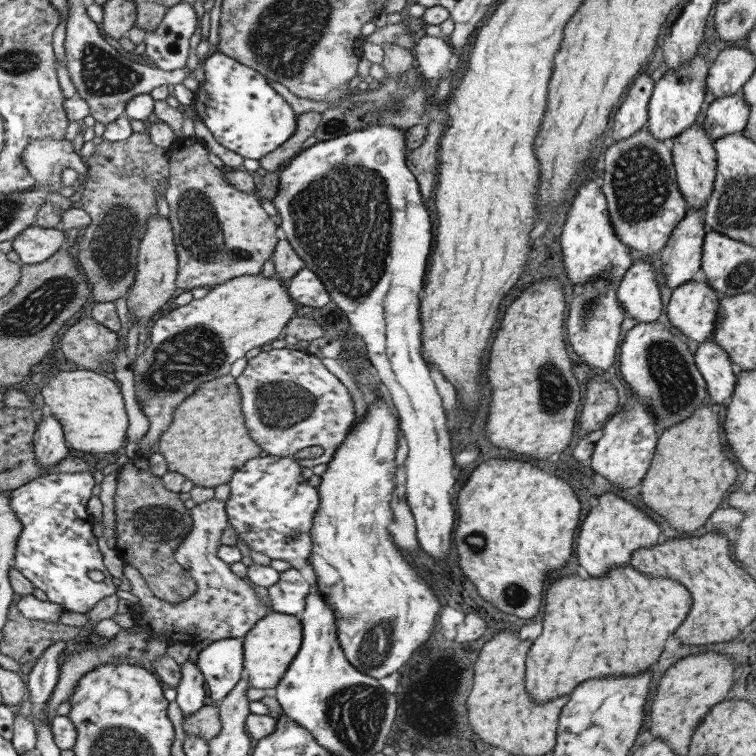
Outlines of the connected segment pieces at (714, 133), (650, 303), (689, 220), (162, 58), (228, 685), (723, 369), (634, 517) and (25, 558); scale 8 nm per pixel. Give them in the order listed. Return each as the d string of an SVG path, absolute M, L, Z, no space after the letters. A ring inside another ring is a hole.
M739 90L736 94L715 98L705 110L705 134L715 141L726 134L742 132L748 117L748 106Z
M642 260L634 262L623 273L616 288L616 301L635 323L651 323L657 319L663 308L659 297L653 269Z
M705 210L689 211L673 228L664 249L660 251L661 274L669 290L699 276Z
M177 3L165 11L161 22L152 31L145 32L143 39L144 53L157 68L172 71L185 66L187 42L189 42L189 37L193 34L195 28L195 17L191 3Z
M221 639L211 641L203 650L197 653L195 660L197 669L204 679L204 688L213 704L217 705L235 684L240 680L242 674L242 639Z
M712 339L698 344L694 354L696 369L705 381L707 399L716 406L729 398L737 376L731 370L728 354Z
M603 493L599 495L597 501L592 502L587 515L581 520L579 526L579 534L575 540L575 558L577 564L587 572L589 576L603 576L605 570L609 570L614 566L626 566L630 561L630 556L641 548L649 548L657 543L657 538L661 534L661 529L651 522L651 519L641 511L641 509L631 505L629 501L620 499L613 493Z
M91 472L77 473L49 473L37 476L33 480L8 491L9 508L16 515L22 526L14 546L12 567L18 570L33 586L45 593L47 601L61 605L63 612L80 612L85 614L89 608L99 600L115 593L116 586L111 581L112 576L107 573L101 553L97 549L96 538L91 527L94 518L87 515L85 504L91 495L91 488L95 486ZM88 570L99 570L103 574L103 581L94 582L87 577Z

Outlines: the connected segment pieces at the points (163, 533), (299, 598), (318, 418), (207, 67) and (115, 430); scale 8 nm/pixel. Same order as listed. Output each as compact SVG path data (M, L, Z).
M134 456L119 468L116 475L116 489L113 494L114 536L116 536L114 551L116 556L124 564L139 571L153 596L169 603L183 602L194 593L196 584L190 577L190 573L178 564L174 551L192 529L189 510L183 507L183 501L177 498L177 493L167 490L162 485L161 479L149 471L147 461L142 458L138 460L138 457Z
M286 569L279 573L278 581L267 588L271 609L281 614L299 615L303 610L305 595L311 591L310 585L299 571Z
M288 346L260 351L253 358L246 360L245 368L234 379L240 392L245 428L253 442L260 446L260 450L265 450L271 456L282 457L293 456L307 446L320 446L323 453L319 457L299 460L297 464L311 469L331 461L335 449L343 442L354 420L353 405L345 386L321 365L317 357Z
M210 51L203 59L201 78L193 91L192 108L199 118L199 126L206 128L217 144L253 160L260 160L283 144L296 127L291 107L269 87L268 80L219 51Z
M83 368L60 371L51 376L39 394L42 407L57 419L64 440L72 452L105 454L119 450L126 443L127 415L119 386L110 375Z

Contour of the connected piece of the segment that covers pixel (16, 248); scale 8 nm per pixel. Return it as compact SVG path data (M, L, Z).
M29 226L11 239L13 251L23 265L44 262L64 246L65 234L61 228Z

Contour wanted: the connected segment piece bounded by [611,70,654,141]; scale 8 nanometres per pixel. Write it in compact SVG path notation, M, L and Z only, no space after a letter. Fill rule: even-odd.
M644 70L635 81L630 83L625 98L623 98L617 112L613 114L613 124L611 124L613 141L629 138L646 124L647 103L653 85L651 77Z

